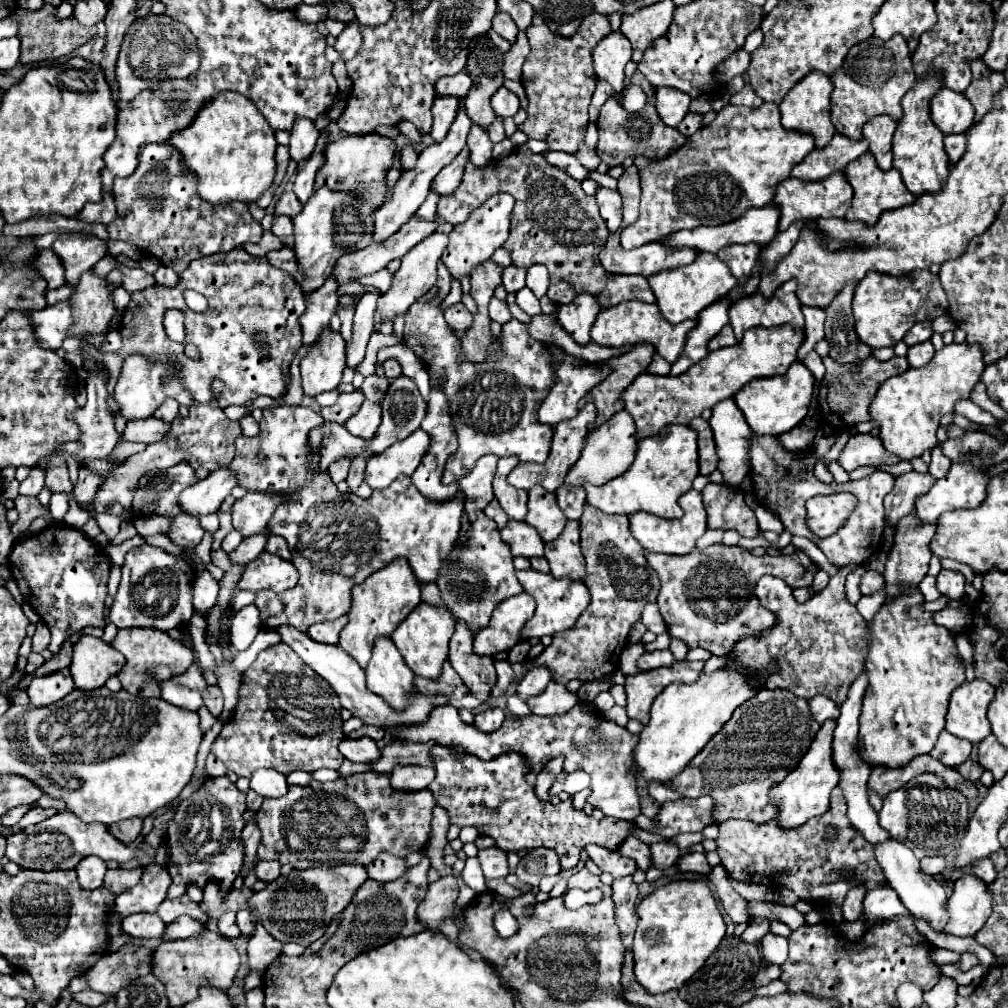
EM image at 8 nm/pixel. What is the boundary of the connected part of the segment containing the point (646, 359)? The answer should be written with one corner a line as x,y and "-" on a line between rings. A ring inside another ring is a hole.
640,342
630,352
608,360
608,366
614,368
612,374
604,382
600,382
600,386
594,386
588,392
588,400
598,410
598,424
604,424
608,418
624,408
622,392
634,382
636,376
646,372
652,356
654,346
648,342

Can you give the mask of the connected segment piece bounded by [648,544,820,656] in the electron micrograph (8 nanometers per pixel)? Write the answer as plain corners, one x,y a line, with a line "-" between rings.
714,544
684,556
648,552
648,562
662,582
658,606
664,622
672,626
668,632
684,640
690,648
700,646
716,656
730,654
736,642
746,636
760,636
774,628
776,614
760,606
754,596
754,586
764,574
786,580
790,588
808,588
812,586
814,574
820,570
800,550
790,556
754,556
748,550
738,546
728,548
724,544

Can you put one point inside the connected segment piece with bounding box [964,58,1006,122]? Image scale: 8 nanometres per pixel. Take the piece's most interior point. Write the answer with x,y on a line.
985,82

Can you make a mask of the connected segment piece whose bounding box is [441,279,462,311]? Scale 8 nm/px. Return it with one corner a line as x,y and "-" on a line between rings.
453,279
451,282
451,288
448,296
443,300
441,304
441,308
443,311
446,310
446,308
450,307
452,304
458,303
461,301
462,298
462,290
461,290
461,284
458,280

